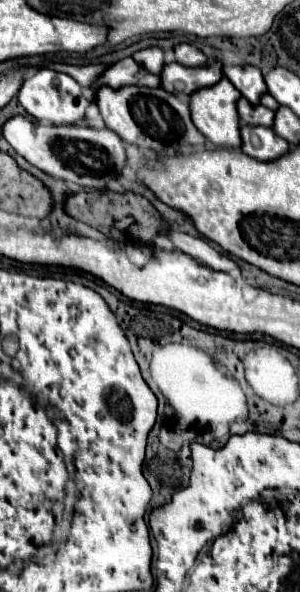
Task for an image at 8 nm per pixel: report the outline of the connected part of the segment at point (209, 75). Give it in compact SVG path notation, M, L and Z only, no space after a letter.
M208 61L206 67L196 67L196 69L184 67L180 63L170 63L160 71L162 77L160 87L170 91L172 95L188 99L194 91L218 83L222 77L220 67L222 65L218 61Z

